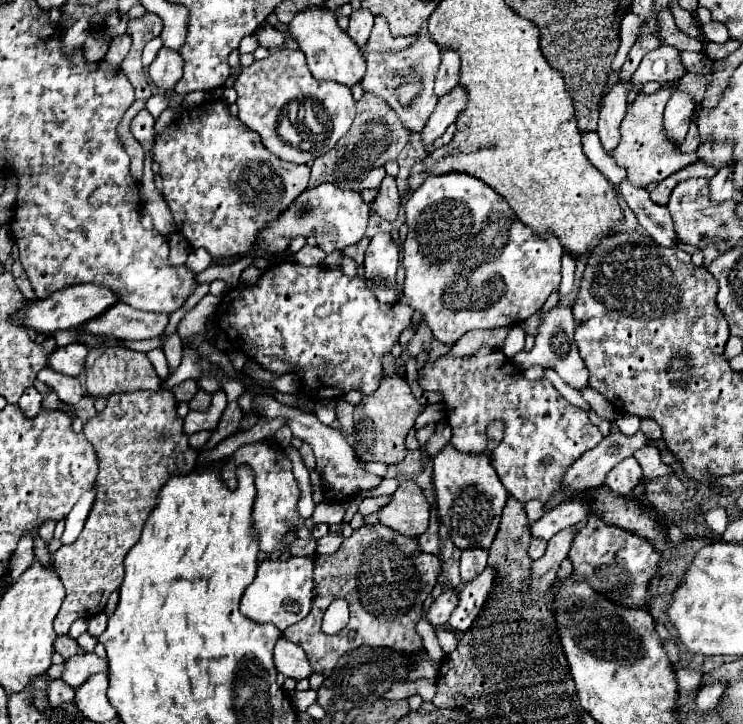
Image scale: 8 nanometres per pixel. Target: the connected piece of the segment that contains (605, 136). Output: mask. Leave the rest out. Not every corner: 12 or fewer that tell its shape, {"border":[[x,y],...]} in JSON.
{"border":[[617,81],[601,97],[597,133],[605,151],[619,143],[619,123],[633,81]]}

